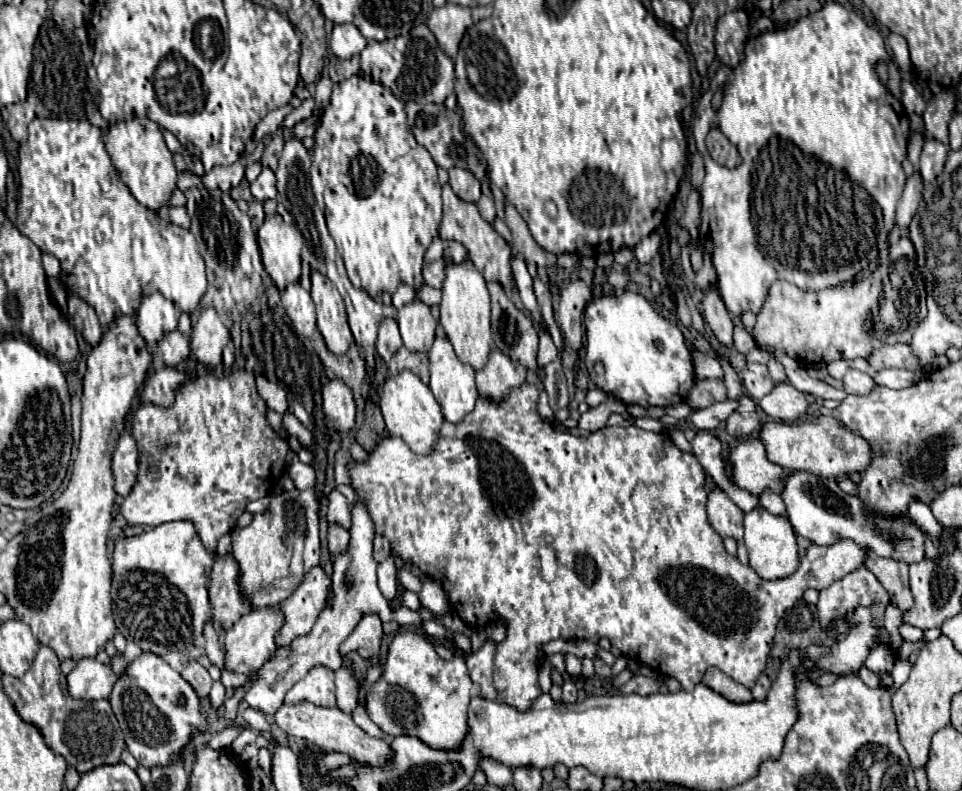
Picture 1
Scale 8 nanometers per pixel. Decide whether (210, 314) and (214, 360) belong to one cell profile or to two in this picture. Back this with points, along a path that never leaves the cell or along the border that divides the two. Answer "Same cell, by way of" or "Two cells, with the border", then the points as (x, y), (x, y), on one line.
Same cell, by way of (201, 330)

